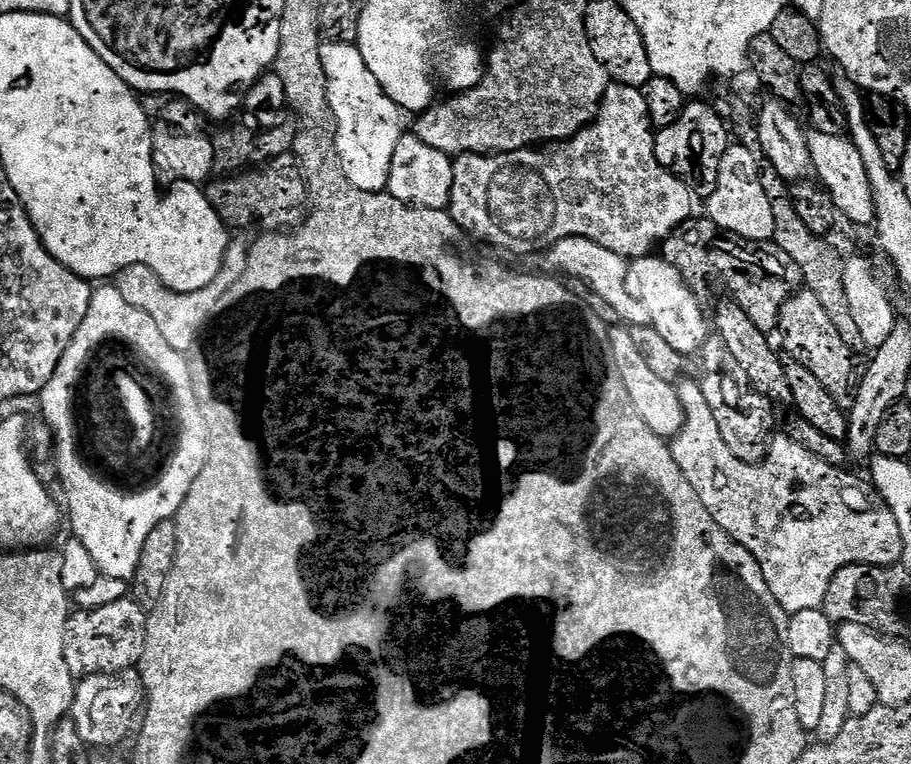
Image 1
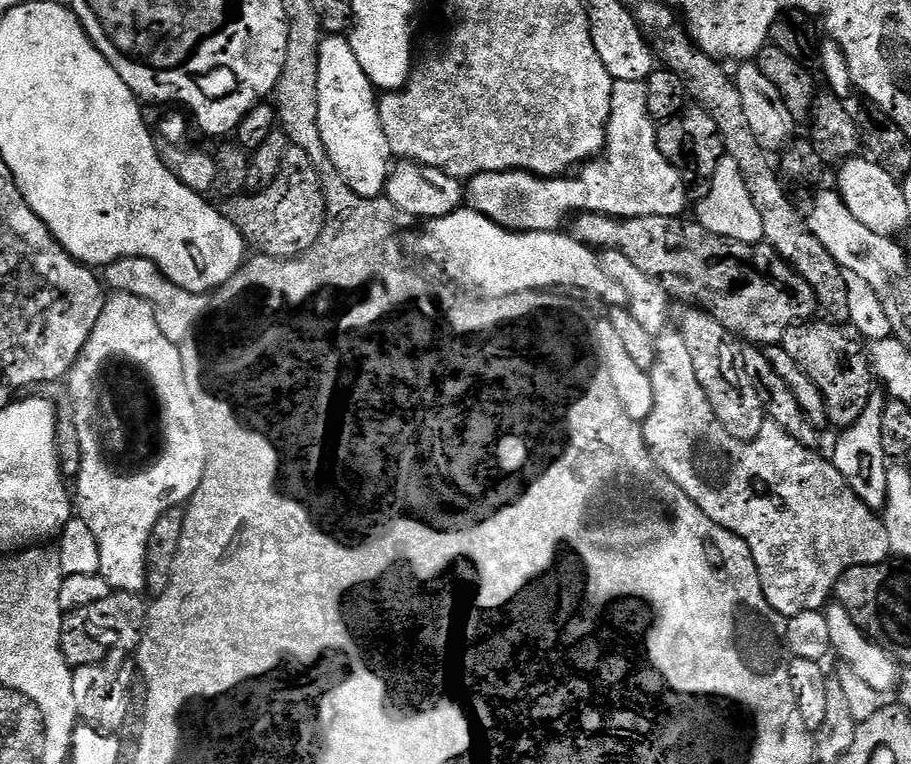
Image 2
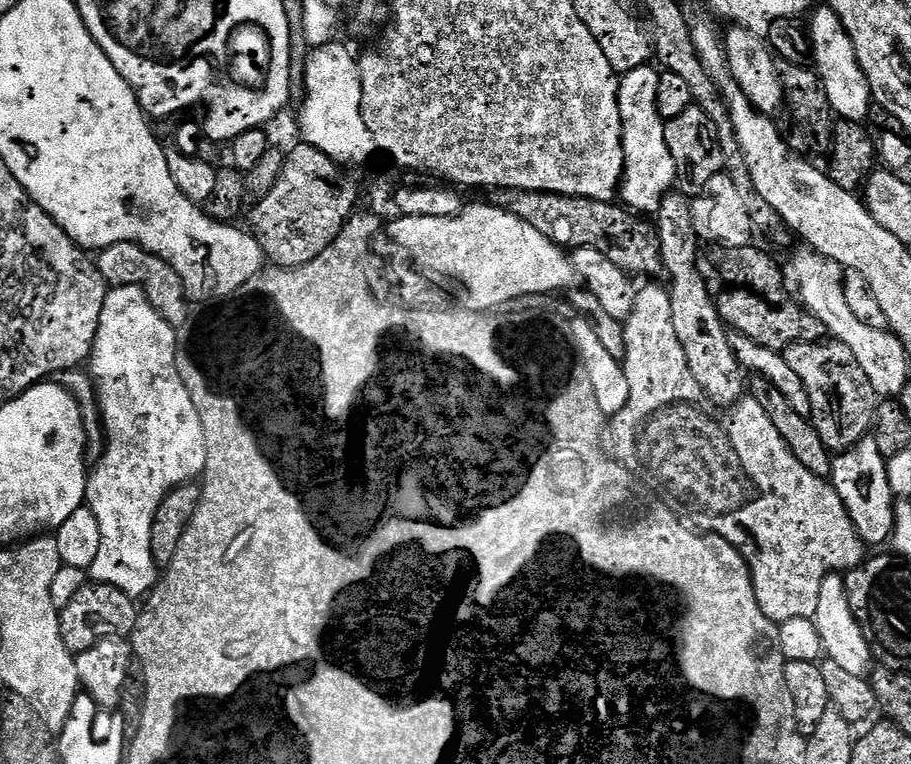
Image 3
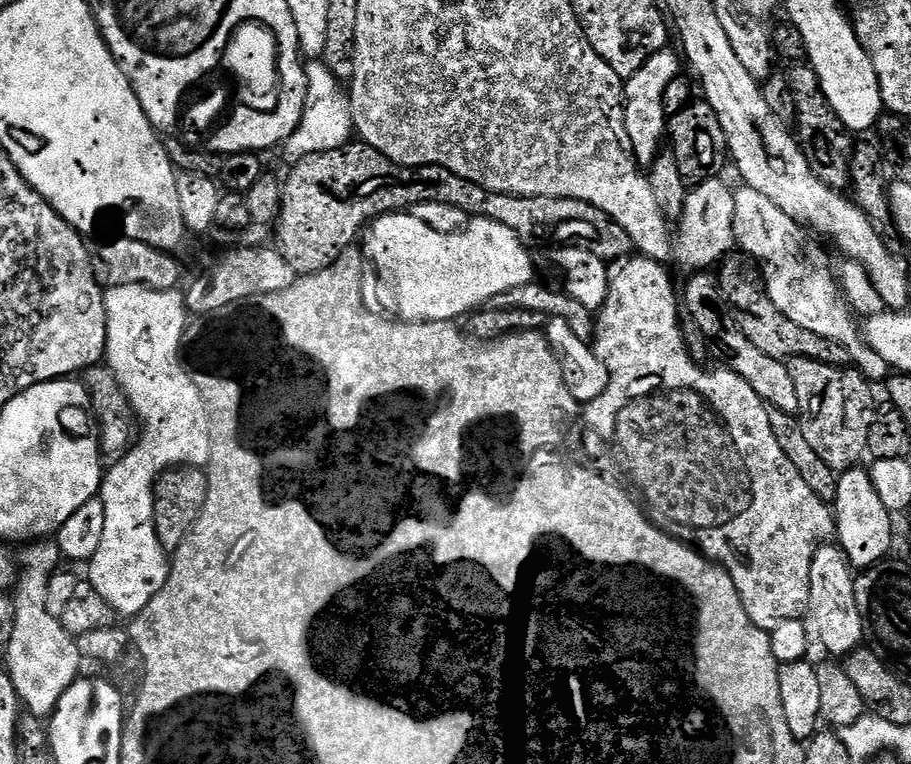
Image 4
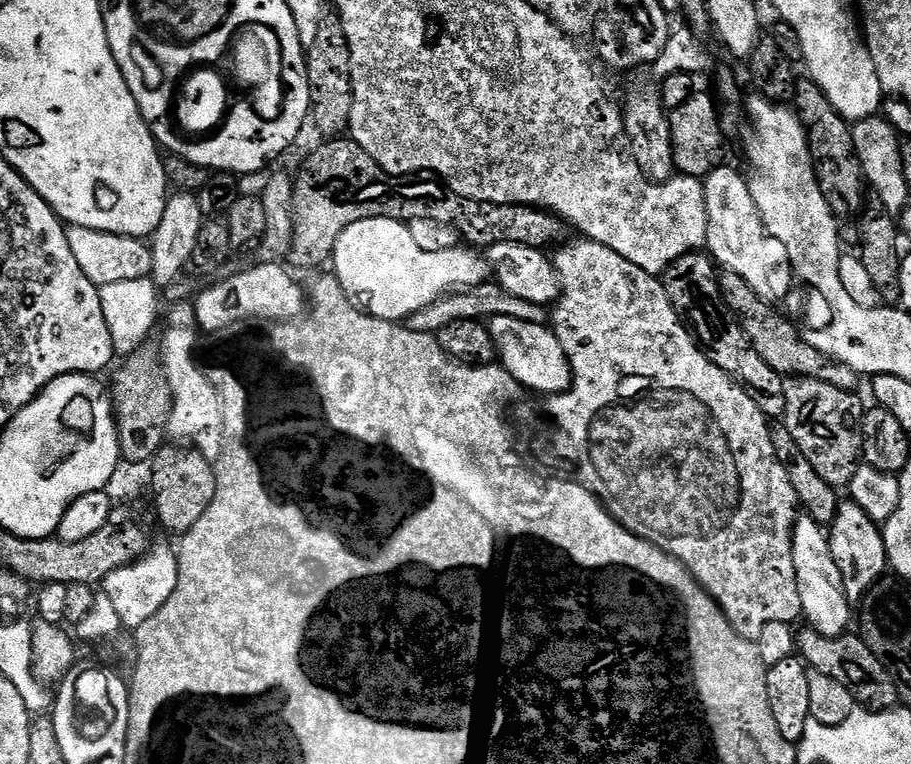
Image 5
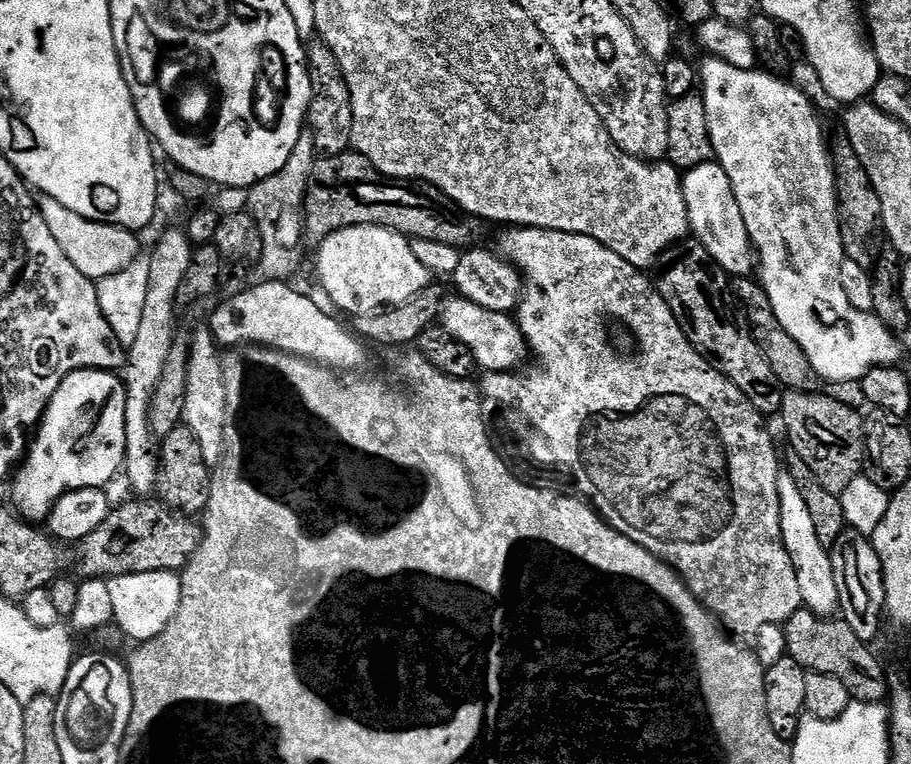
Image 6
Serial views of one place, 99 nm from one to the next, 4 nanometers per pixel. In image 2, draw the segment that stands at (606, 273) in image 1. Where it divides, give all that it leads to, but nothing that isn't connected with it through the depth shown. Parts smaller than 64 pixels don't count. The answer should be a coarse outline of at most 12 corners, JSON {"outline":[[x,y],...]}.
{"outline":[[467,206],[424,252],[484,298],[581,288],[612,300],[599,255],[563,231],[512,232]]}

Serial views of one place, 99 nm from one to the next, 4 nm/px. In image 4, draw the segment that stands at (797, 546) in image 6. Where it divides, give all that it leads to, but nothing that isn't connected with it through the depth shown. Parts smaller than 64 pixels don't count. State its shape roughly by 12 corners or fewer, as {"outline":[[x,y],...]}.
{"outline":[[835,543],[808,579],[820,644],[843,658],[865,643],[854,569]]}

